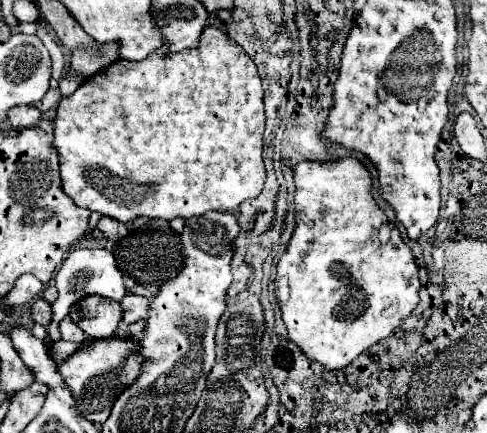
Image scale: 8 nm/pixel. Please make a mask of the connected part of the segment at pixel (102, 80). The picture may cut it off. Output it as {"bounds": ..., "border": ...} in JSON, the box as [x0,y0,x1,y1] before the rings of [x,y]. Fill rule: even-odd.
{"bounds":[53,27,265,223],"border":[[[205,27],[201,37],[199,37],[199,47],[179,51],[179,53],[169,53],[165,57],[167,47],[153,51],[147,59],[143,61],[115,61],[109,67],[101,69],[93,77],[85,79],[81,87],[69,95],[63,97],[57,115],[53,119],[53,147],[59,155],[59,173],[61,173],[61,189],[63,193],[73,199],[77,207],[95,211],[99,215],[107,215],[111,219],[117,219],[121,223],[133,221],[135,217],[147,217],[147,219],[165,219],[171,221],[175,217],[199,217],[207,211],[235,211],[245,199],[257,197],[263,189],[265,183],[265,167],[263,167],[263,123],[265,123],[265,113],[263,113],[263,89],[261,89],[261,79],[257,73],[257,67],[253,59],[233,41],[229,35],[217,27]]]}

